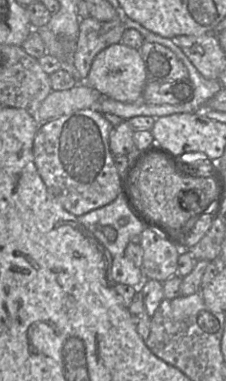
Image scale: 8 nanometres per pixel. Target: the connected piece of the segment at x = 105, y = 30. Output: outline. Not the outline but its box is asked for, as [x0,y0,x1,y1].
[73,16,124,82]

